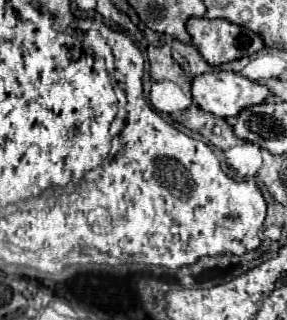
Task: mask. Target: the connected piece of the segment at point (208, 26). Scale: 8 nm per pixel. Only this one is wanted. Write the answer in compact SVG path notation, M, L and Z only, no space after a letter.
M191 17L187 21L187 31L193 39L193 45L209 65L223 65L241 57L249 57L265 47L257 33L225 19Z

